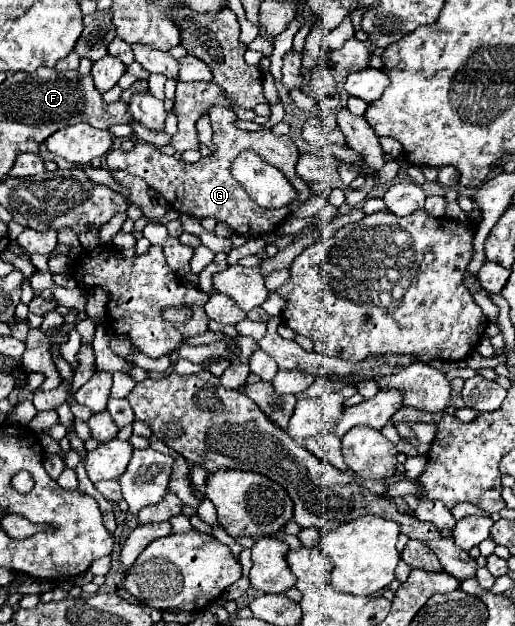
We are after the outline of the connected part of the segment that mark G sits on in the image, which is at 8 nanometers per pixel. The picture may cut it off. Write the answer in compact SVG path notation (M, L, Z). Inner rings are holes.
M214 106L210 110L210 122L212 122L212 130L214 130L216 152L212 152L210 156L200 158L194 164L188 164L188 162L178 160L174 156L160 154L154 146L136 144L130 152L124 152L124 150L112 150L112 152L108 152L106 166L110 170L118 168L118 170L126 170L126 172L142 178L148 184L148 188L152 188L154 192L158 192L172 206L172 210L176 210L180 214L188 214L188 216L194 216L198 220L214 218L216 222L228 224L232 228L232 232L236 232L240 236L248 236L248 238L260 238L264 234L272 234L274 230L280 228L280 224L298 206L302 206L306 200L310 200L312 186L308 182L304 182L296 174L298 146L294 144L294 140L288 134L286 136L278 136L270 128L248 132L248 130L238 128L236 120L238 120L238 116L230 108ZM242 150L254 150L264 162L268 162L274 168L278 168L280 172L284 172L284 176L298 190L298 198L290 206L284 206L284 208L278 208L278 210L258 208L258 204L254 204L244 194L244 190L240 188L240 184L230 176L230 166L232 166L232 162L236 160L236 156Z

